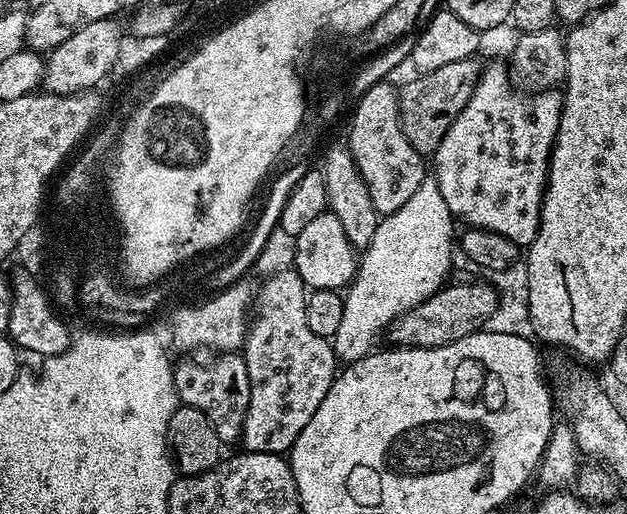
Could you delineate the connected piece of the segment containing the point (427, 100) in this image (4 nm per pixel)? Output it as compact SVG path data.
M475 57L446 64L424 75L415 75L397 91L402 130L411 146L422 156L435 155L438 144L449 131L450 124L469 102L482 69Z

